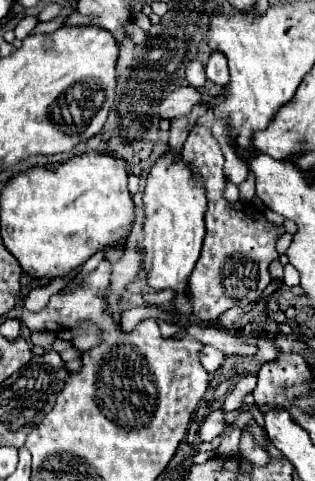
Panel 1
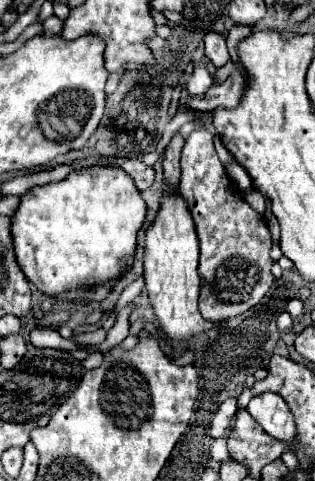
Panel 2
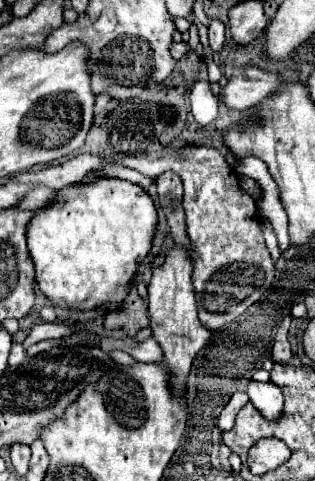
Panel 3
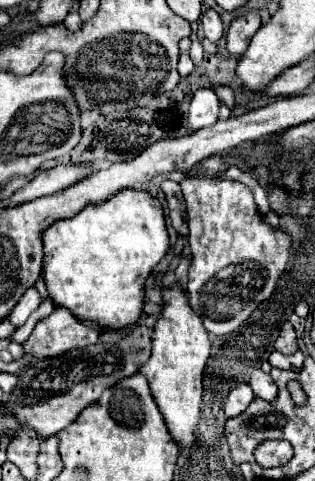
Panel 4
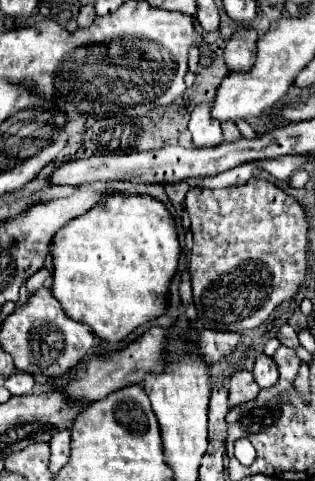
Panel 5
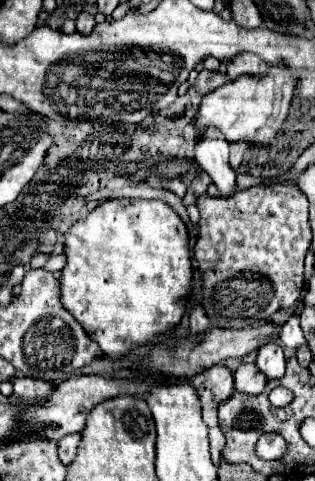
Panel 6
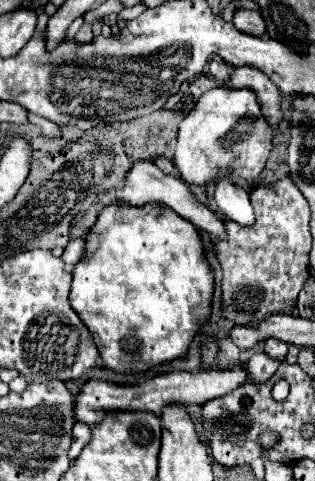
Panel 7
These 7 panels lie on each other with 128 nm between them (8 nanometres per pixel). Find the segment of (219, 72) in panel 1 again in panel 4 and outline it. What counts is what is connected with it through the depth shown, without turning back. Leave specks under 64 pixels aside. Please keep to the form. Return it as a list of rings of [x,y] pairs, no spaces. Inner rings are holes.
[[[206,10],[202,14],[202,28],[204,28],[204,36],[210,40],[210,42],[218,42],[224,34],[224,28],[222,28],[222,20],[218,16],[216,10]]]

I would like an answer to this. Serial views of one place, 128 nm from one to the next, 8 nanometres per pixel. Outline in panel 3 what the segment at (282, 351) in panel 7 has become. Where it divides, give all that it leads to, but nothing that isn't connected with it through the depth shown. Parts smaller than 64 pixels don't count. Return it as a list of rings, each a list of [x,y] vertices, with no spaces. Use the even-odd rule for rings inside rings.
[[[250,382],[248,384],[248,396],[254,408],[266,418],[266,420],[278,420],[284,412],[284,396],[280,388],[272,382]]]

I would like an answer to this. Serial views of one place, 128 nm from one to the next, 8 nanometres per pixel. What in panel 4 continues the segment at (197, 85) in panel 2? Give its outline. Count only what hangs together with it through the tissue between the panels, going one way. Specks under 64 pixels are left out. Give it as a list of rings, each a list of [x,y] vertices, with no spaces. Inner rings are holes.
[[[200,88],[194,92],[190,102],[190,126],[192,130],[200,130],[218,122],[220,100],[212,88]]]

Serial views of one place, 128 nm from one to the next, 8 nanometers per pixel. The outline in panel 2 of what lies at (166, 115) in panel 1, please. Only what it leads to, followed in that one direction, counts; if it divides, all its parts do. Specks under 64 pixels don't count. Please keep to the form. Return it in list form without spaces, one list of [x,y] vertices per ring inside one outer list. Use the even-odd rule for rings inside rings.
[[[236,68],[224,84],[212,86],[204,96],[188,96],[180,104],[190,110],[204,110],[204,112],[212,112],[214,108],[224,108],[224,106],[234,108],[244,92],[244,84],[246,84],[244,70]]]

